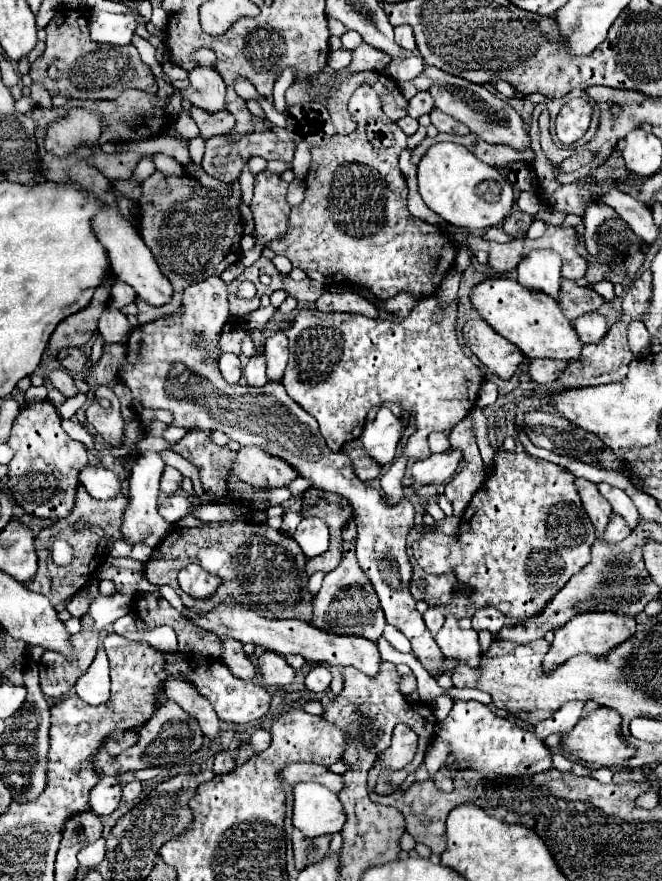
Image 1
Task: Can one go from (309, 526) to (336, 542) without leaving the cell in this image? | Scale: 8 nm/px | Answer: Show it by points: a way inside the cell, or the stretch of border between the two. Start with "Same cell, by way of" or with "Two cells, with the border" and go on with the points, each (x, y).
Two cells, with the border (329, 535), (329, 544)

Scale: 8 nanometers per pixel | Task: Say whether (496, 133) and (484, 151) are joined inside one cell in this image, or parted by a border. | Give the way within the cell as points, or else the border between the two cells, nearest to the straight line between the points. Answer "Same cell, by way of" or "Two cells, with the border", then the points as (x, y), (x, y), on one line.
Two cells, with the border (471, 134), (480, 137), (486, 143), (508, 145), (508, 147), (512, 147), (516, 151), (525, 151), (531, 148)

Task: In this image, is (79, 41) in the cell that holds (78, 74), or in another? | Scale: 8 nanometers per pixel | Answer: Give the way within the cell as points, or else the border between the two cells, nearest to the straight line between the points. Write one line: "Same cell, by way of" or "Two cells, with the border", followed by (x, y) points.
Same cell, by way of (72, 64)

